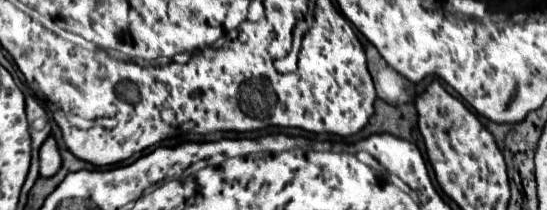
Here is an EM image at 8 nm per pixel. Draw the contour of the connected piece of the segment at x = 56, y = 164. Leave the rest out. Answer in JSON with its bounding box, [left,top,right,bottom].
[40,135,62,177]

